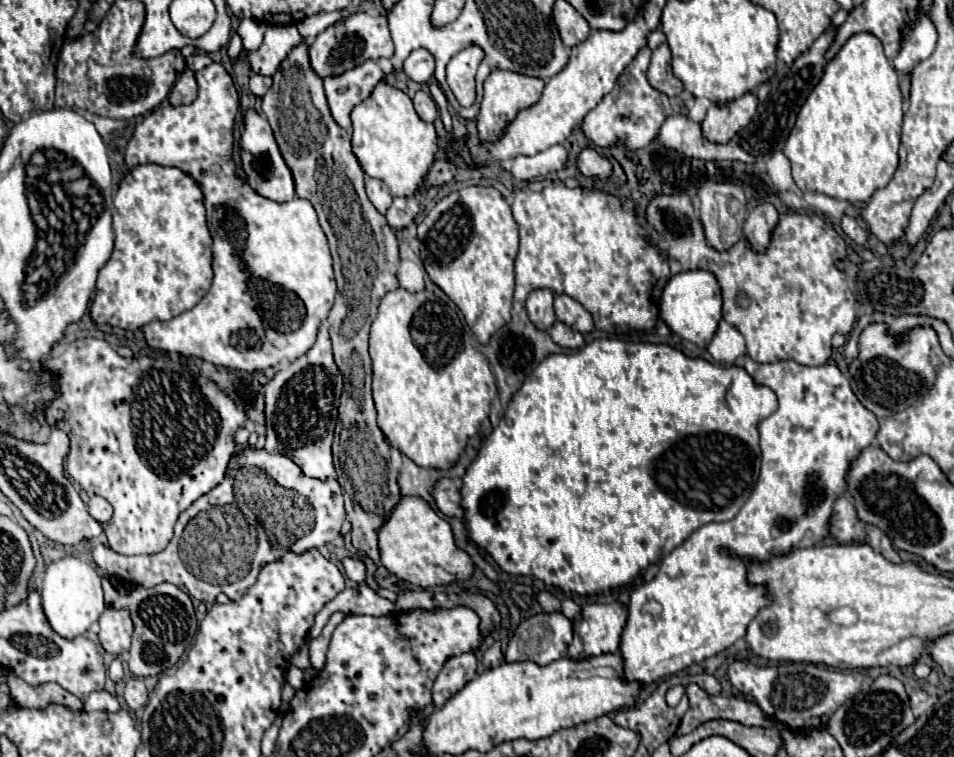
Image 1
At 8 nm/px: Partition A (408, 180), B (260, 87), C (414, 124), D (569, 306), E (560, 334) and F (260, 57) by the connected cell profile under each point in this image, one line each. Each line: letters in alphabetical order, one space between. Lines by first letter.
A C
B
D
E
F

